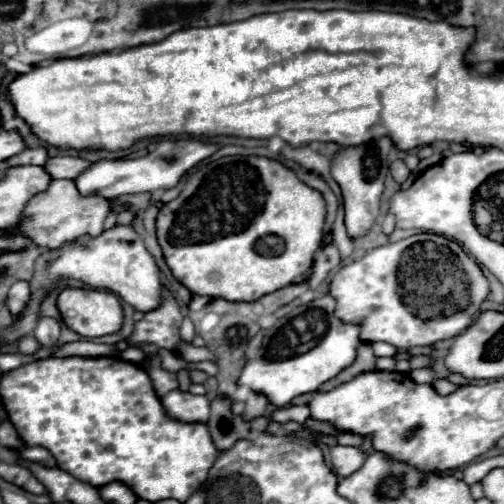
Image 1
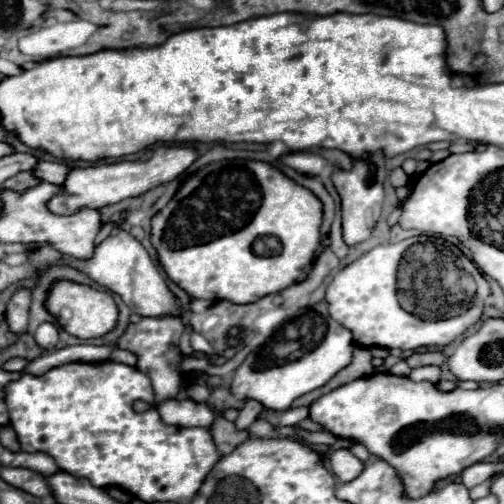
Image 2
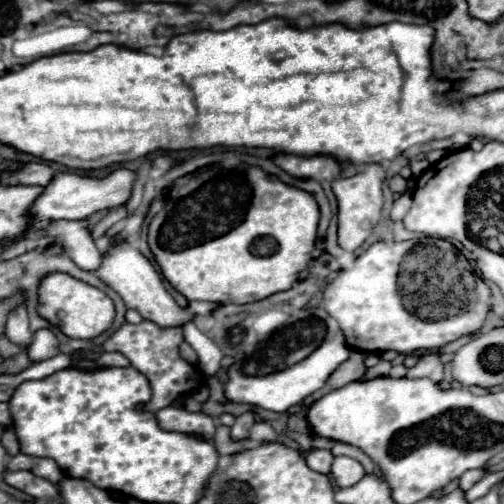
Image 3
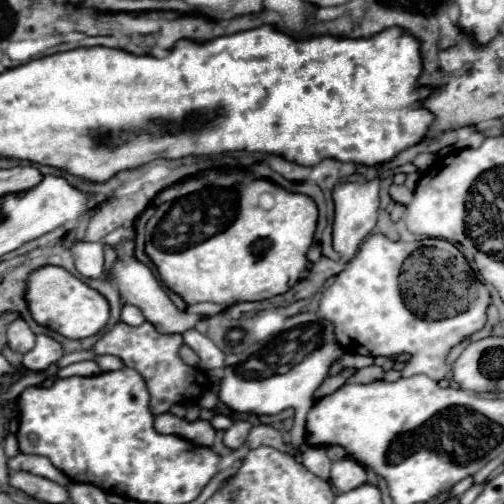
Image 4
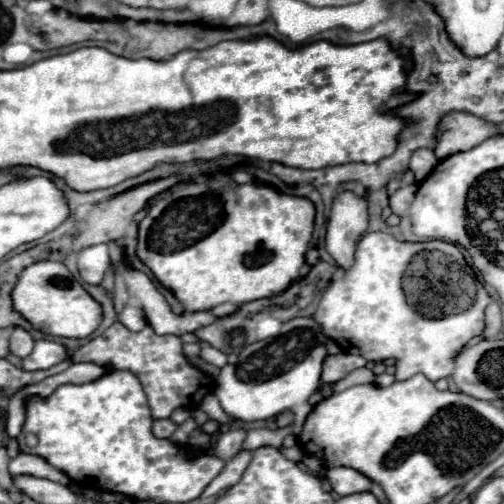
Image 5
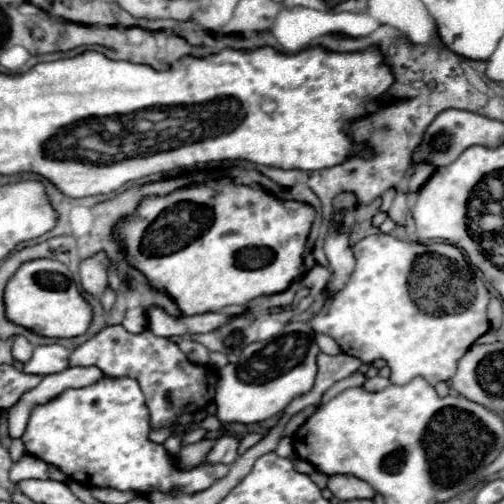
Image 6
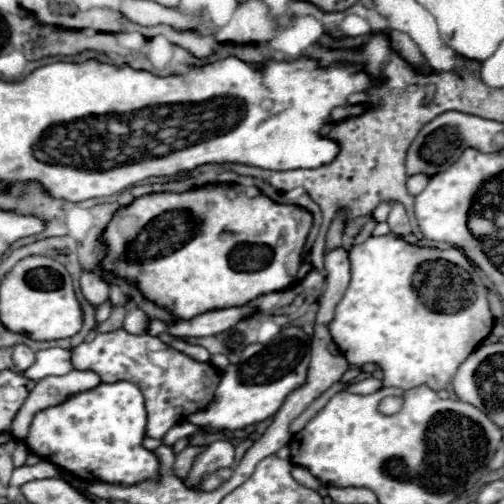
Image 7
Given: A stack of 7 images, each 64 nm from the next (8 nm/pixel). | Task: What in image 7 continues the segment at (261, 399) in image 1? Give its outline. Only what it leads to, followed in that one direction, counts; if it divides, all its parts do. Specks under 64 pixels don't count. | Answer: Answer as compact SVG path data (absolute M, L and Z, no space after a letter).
M216 440L194 460L194 466L186 478L186 486L192 488L206 474L216 472L218 468L232 466L232 462L234 462L234 444L230 440Z

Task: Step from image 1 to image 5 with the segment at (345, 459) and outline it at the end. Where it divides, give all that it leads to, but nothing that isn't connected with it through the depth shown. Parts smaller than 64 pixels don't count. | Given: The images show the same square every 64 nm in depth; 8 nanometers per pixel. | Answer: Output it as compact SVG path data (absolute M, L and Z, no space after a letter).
M332 466L328 468L326 476L332 484L332 490L338 496L348 496L352 492L366 492L372 486L372 482L362 472L348 466Z

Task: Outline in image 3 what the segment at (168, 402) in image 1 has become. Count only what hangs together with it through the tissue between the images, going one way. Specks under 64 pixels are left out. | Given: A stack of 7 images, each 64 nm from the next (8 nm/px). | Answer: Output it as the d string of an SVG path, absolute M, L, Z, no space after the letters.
M166 406L156 412L156 418L164 430L198 434L212 438L216 432L216 420L204 412L188 412L184 406Z

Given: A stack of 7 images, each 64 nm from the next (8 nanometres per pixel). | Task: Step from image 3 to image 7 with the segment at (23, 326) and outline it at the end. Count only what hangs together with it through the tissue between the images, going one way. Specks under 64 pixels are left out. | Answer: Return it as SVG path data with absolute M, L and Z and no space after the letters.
M16 344L14 346L14 366L24 372L24 368L32 366L32 360L34 360L34 350L28 348L26 344Z

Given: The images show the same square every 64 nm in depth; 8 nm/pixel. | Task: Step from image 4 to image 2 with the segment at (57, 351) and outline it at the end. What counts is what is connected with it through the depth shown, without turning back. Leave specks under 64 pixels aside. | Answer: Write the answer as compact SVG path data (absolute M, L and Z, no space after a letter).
M44 322L38 326L38 330L34 332L34 338L36 338L36 344L44 350L54 350L56 342L58 342L58 328L56 324L50 324L50 322Z

